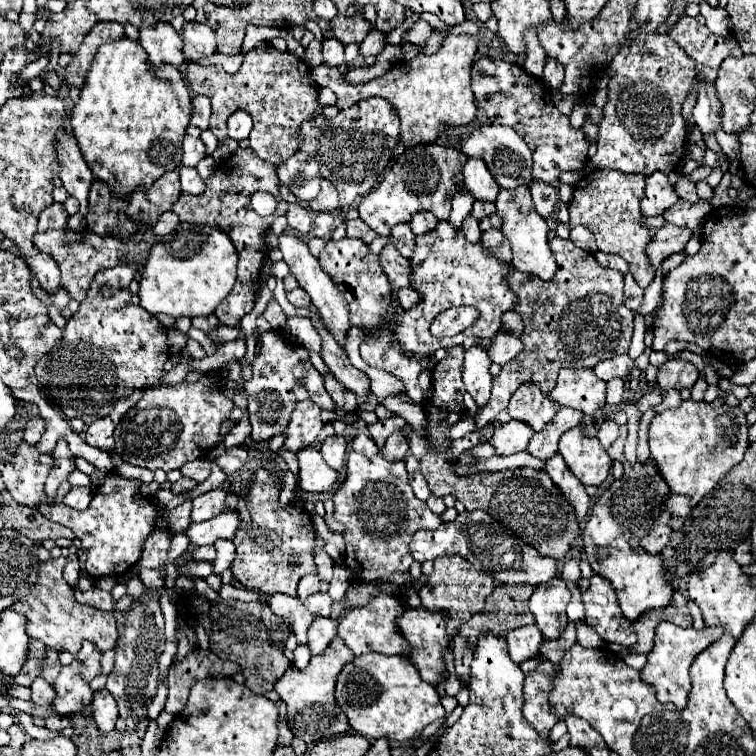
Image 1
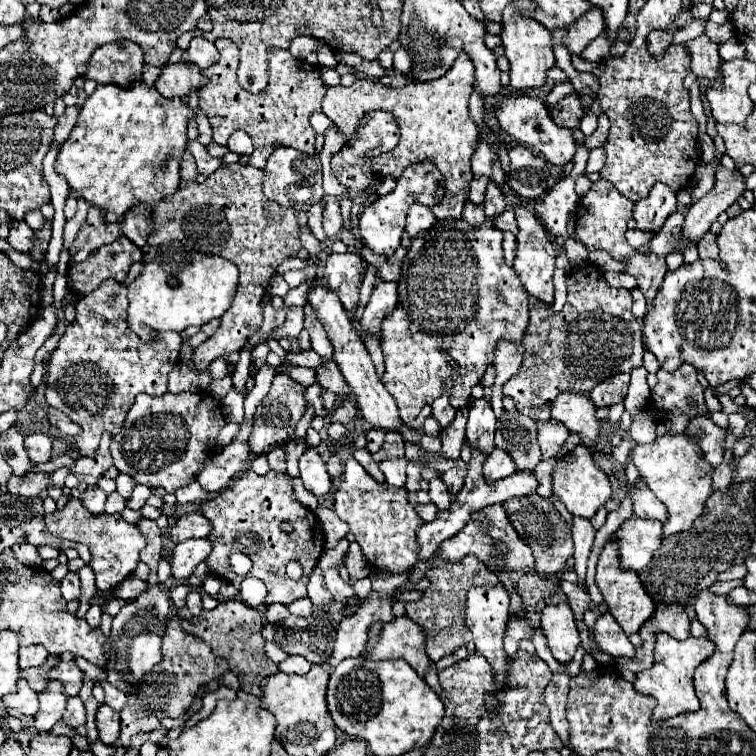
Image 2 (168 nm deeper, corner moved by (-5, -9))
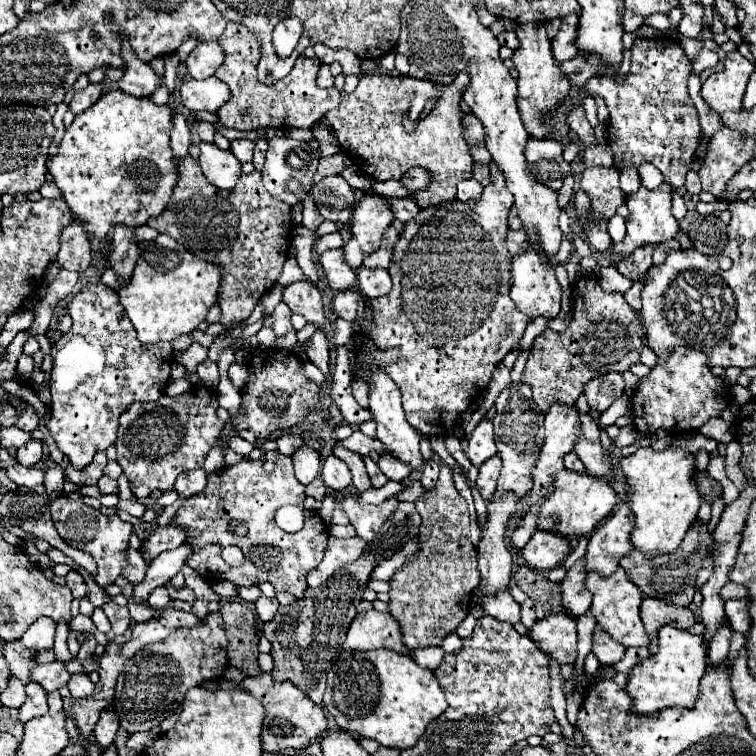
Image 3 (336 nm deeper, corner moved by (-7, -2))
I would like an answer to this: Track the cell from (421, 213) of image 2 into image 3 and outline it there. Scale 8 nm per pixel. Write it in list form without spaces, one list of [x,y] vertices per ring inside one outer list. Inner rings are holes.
[[[390,197],[388,199],[388,203],[392,205],[390,209],[392,209],[392,213],[394,213],[394,217],[398,219],[398,221],[410,221],[414,215],[418,215],[418,207],[416,207],[416,203],[414,203],[414,199],[412,197],[408,197],[408,199],[398,199],[398,197]]]

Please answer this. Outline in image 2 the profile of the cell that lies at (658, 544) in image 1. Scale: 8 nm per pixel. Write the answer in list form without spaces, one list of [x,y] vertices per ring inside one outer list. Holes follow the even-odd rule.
[[[634,514],[612,536],[620,540],[620,562],[624,570],[642,570],[662,544],[662,522],[642,520]]]

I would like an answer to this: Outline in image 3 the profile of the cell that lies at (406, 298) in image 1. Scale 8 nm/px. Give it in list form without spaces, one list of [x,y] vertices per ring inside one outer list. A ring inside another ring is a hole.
[[[360,267],[356,271],[358,277],[358,287],[362,289],[362,293],[366,297],[382,297],[390,291],[392,281],[386,269],[376,267],[376,269],[368,269],[368,267]]]

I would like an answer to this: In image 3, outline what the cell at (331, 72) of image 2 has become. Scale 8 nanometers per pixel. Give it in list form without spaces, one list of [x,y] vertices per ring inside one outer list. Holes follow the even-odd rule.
[[[322,65],[320,71],[318,71],[318,87],[320,89],[326,89],[326,87],[334,87],[334,77],[330,73],[330,67],[328,65]]]

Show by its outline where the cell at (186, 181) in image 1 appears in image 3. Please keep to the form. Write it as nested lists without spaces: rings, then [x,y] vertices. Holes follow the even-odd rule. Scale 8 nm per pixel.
[[[176,111],[174,113],[174,129],[170,131],[170,139],[172,139],[172,151],[176,157],[186,157],[188,147],[190,147],[190,129],[186,125],[186,117]]]

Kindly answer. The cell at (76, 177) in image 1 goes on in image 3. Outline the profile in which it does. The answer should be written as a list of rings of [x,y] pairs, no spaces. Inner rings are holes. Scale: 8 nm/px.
[[[90,83],[86,89],[74,93],[72,101],[68,103],[68,109],[70,109],[74,115],[78,115],[78,113],[86,111],[88,107],[92,107],[100,97],[102,97],[102,85],[100,85],[100,83]]]

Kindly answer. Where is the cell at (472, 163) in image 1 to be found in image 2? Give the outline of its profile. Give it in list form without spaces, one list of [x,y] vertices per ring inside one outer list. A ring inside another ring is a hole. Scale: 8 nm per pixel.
[[[480,136],[476,154],[472,156],[472,174],[476,178],[486,176],[488,182],[494,182],[498,186],[504,184],[504,170],[500,166],[500,160],[496,152],[490,148],[490,144],[484,140],[484,136]]]

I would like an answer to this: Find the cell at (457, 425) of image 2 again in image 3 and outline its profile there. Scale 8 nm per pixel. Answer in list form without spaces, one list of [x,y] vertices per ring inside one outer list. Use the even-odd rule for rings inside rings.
[[[440,463],[440,479],[432,491],[426,491],[416,503],[416,509],[420,511],[422,525],[420,525],[420,541],[418,541],[418,553],[412,555],[402,571],[396,571],[394,577],[390,579],[390,603],[388,603],[388,613],[394,615],[394,619],[400,625],[402,631],[402,643],[408,649],[418,649],[418,647],[430,647],[430,645],[442,645],[448,633],[454,633],[458,623],[464,621],[468,615],[468,601],[472,591],[480,583],[480,571],[478,571],[478,561],[476,561],[476,547],[470,543],[470,511],[466,499],[456,491],[454,479],[452,479],[452,469],[444,463]]]

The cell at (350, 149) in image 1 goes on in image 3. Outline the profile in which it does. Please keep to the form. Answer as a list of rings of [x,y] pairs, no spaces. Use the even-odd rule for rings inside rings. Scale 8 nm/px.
[[[336,153],[332,157],[320,157],[320,163],[318,163],[318,169],[314,173],[314,179],[312,179],[312,185],[316,181],[320,181],[322,177],[326,175],[336,175],[344,169],[344,153]]]

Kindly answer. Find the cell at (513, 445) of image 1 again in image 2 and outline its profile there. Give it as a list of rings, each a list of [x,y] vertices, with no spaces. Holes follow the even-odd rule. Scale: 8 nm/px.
[[[494,448],[492,454],[484,462],[484,476],[488,482],[506,478],[516,472],[516,464],[512,462],[512,456],[500,448]]]

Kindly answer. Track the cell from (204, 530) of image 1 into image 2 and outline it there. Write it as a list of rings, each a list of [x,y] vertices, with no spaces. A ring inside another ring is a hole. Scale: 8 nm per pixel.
[[[192,538],[192,540],[184,540],[180,544],[174,546],[172,550],[172,574],[178,580],[184,580],[192,574],[192,570],[210,554],[212,550],[212,542],[208,538]]]

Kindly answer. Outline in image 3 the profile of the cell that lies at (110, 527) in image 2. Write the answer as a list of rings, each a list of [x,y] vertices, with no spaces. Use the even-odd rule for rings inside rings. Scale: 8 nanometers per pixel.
[[[58,497],[54,499],[54,503],[50,503],[50,515],[52,515],[52,523],[56,527],[56,531],[60,533],[60,537],[80,551],[86,551],[94,557],[96,561],[96,575],[94,581],[100,587],[106,587],[110,583],[114,583],[114,579],[122,573],[122,569],[126,567],[126,547],[128,547],[128,537],[134,531],[130,523],[124,523],[118,515],[102,515],[100,509],[94,509],[90,505],[86,505],[82,499],[66,499],[66,497]]]

